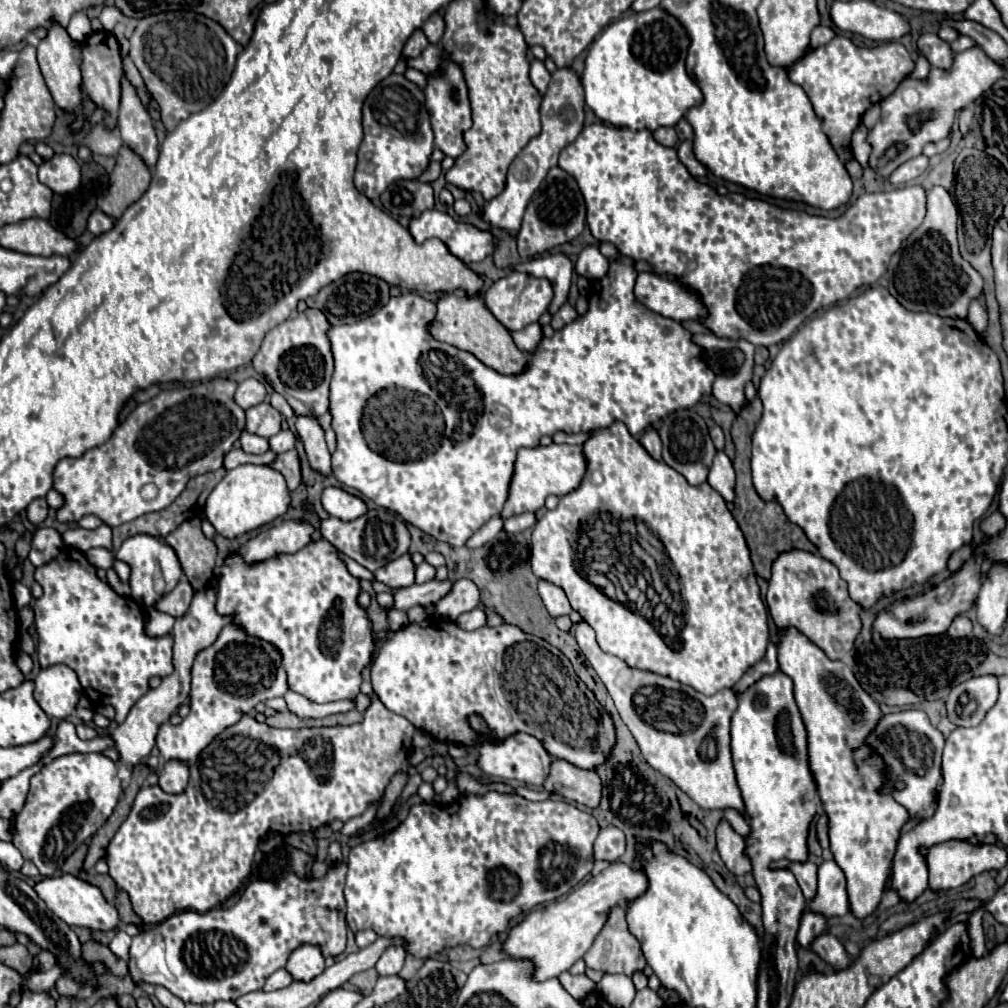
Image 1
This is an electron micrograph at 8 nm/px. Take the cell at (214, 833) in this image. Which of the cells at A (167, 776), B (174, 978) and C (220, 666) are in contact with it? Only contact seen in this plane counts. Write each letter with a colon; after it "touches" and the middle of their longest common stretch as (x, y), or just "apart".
A: touches (173, 792)
B: touches (182, 910)
C: touches (218, 735)

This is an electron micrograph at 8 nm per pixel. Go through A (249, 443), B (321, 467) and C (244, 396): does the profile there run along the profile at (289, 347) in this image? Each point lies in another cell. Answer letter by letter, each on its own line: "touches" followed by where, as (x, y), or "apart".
A: apart
B: touches (308, 416)
C: touches (262, 380)

